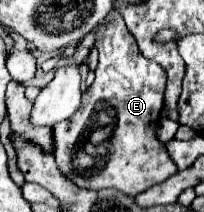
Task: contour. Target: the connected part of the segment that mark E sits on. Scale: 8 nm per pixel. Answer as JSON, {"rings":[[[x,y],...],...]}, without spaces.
{"rings":[[[118,16],[114,22],[104,24],[98,30],[96,38],[98,48],[98,66],[94,84],[82,94],[80,110],[70,118],[54,126],[54,160],[60,172],[86,190],[106,190],[114,188],[124,194],[140,194],[154,184],[164,182],[172,174],[178,172],[176,164],[166,152],[166,146],[158,140],[156,130],[160,122],[160,110],[164,104],[164,68],[158,62],[144,58],[132,38],[130,30],[124,26],[124,20]]]}

